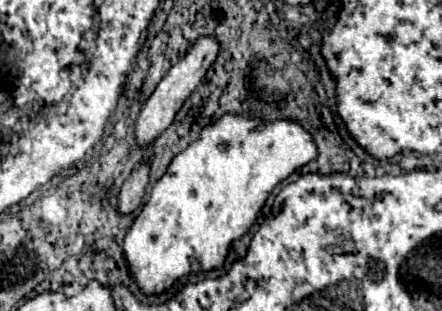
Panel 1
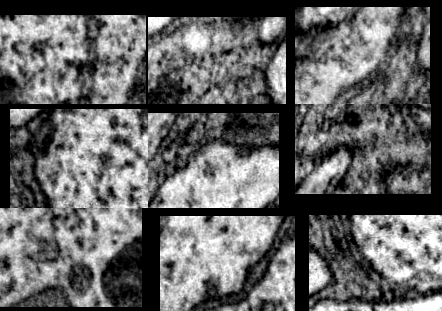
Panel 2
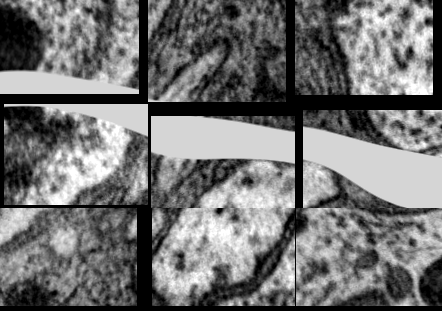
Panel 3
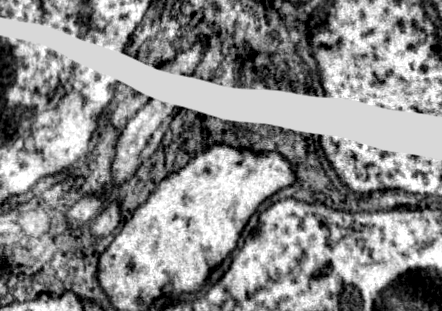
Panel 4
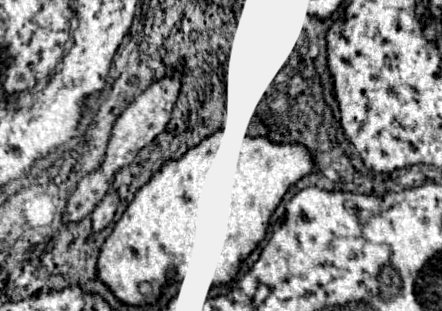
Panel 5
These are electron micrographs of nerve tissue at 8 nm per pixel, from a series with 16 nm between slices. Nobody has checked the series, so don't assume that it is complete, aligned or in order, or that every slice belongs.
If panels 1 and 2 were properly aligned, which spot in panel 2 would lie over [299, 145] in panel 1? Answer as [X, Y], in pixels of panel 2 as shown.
[316, 270]

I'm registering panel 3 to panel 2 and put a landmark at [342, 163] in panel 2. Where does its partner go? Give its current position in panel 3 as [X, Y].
[221, 53]

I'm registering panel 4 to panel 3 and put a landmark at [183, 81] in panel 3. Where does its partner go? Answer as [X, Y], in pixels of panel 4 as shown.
[156, 106]

